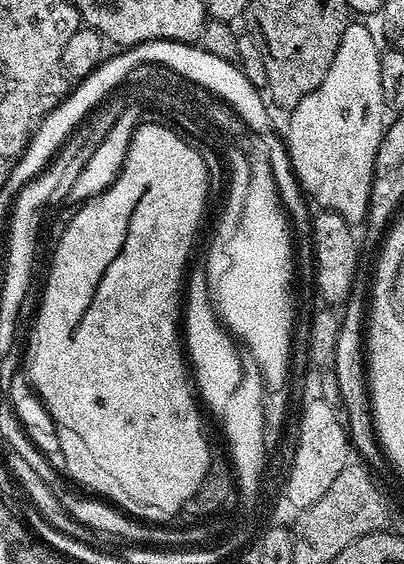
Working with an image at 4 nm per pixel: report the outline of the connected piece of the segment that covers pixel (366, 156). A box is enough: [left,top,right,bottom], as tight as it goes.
[287,22,387,226]

